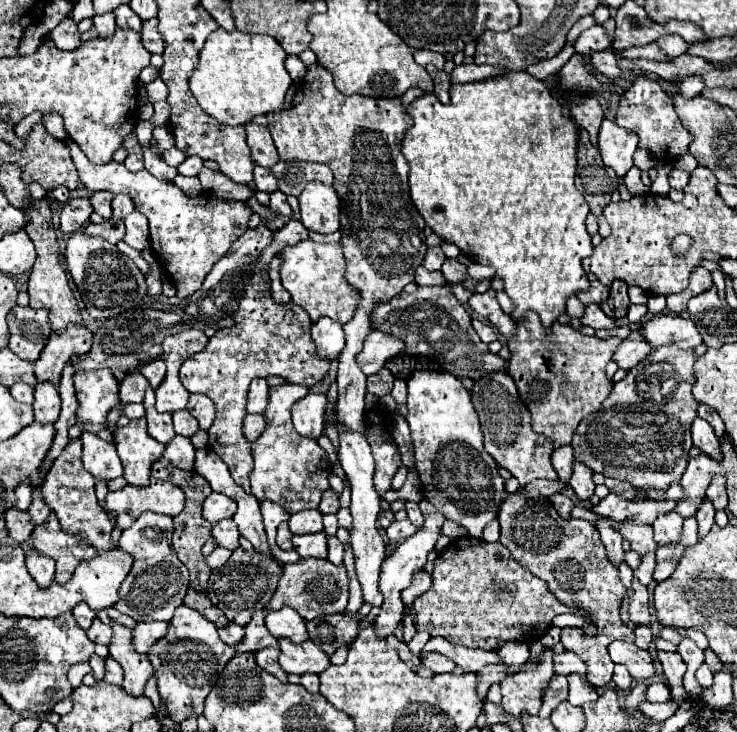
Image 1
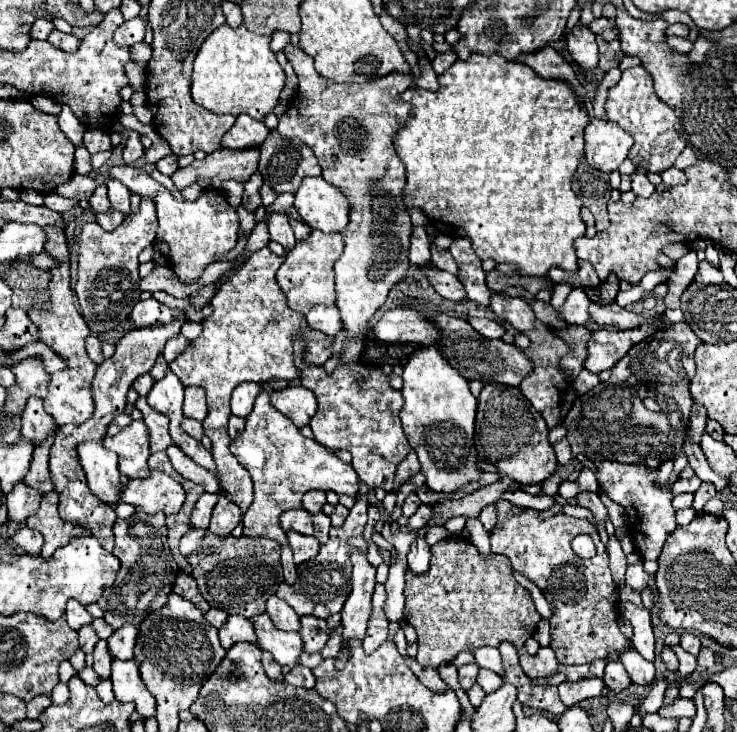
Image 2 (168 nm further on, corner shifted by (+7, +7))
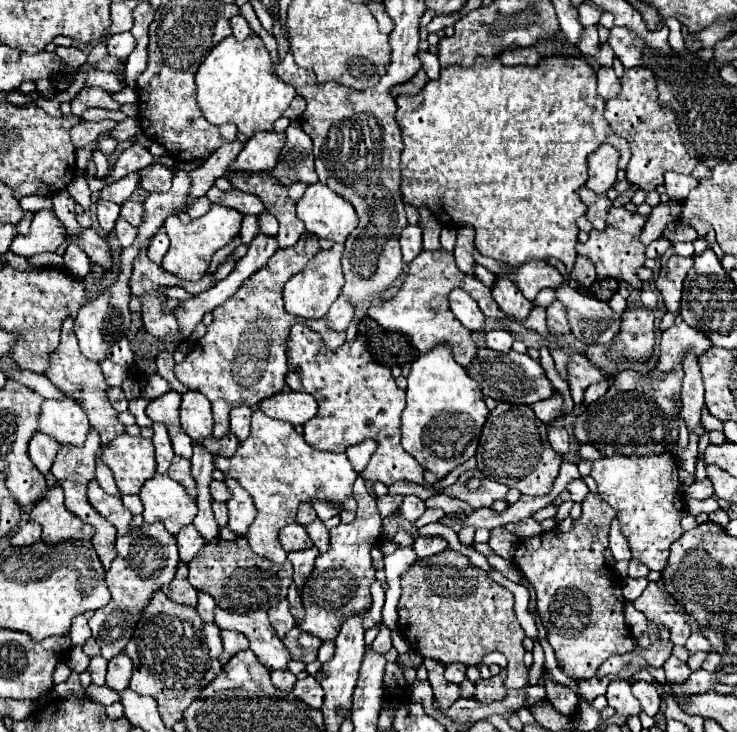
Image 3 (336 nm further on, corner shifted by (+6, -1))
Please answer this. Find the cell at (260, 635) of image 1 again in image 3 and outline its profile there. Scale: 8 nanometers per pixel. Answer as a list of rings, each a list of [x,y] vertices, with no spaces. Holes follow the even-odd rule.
[[[221,630],[221,640],[223,640],[223,652],[221,652],[221,656],[219,656],[219,662],[221,662],[221,664],[229,662],[229,658],[235,656],[237,652],[249,648],[249,644],[245,642],[245,636],[241,636],[239,632]]]

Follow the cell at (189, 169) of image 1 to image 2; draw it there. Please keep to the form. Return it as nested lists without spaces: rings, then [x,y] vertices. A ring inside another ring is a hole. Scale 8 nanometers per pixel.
[[[170,154],[168,158],[156,162],[156,168],[158,168],[162,174],[172,176],[172,174],[178,170],[178,156],[176,156],[176,154]]]

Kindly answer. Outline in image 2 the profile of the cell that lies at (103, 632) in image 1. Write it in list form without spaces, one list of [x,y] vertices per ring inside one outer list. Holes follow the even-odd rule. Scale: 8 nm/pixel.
[[[92,624],[82,626],[82,628],[78,630],[78,636],[80,636],[80,648],[82,648],[86,654],[92,654],[92,650],[94,650],[96,642],[100,640],[100,638],[98,638],[98,634],[96,634],[96,630],[92,628]]]

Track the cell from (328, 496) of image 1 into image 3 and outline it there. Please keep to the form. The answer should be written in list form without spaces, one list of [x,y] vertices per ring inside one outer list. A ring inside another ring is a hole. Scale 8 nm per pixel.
[[[301,504],[299,506],[299,510],[297,510],[297,522],[301,524],[301,526],[307,526],[307,524],[311,524],[313,520],[317,518],[317,514],[315,514],[315,510],[313,510],[313,506],[311,504]]]

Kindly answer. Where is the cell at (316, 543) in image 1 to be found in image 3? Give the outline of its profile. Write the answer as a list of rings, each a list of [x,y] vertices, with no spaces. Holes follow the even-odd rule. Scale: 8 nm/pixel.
[[[315,546],[307,548],[305,552],[291,552],[287,556],[287,560],[293,564],[293,580],[295,580],[297,586],[305,584],[305,580],[309,578],[311,570],[313,570],[317,556],[319,556],[319,550]]]

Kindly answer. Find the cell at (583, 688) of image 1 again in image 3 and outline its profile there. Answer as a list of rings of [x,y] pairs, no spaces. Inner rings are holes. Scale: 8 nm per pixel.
[[[545,676],[543,678],[545,682],[545,692],[547,692],[547,700],[553,704],[553,708],[565,716],[573,716],[577,712],[577,704],[579,704],[579,698],[577,698],[577,692],[559,684],[557,680],[553,680],[551,676]]]

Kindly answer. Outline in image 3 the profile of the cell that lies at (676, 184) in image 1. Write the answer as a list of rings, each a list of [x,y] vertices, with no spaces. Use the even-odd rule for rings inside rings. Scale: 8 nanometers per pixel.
[[[677,172],[665,174],[665,188],[667,188],[667,196],[671,200],[685,200],[697,184],[699,182],[693,176],[685,176],[685,174],[677,174]]]

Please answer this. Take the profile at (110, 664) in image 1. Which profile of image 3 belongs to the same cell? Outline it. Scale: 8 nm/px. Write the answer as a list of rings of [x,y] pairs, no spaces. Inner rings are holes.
[[[95,656],[89,662],[87,672],[91,674],[91,682],[97,686],[105,686],[105,674],[107,674],[107,660],[103,656]]]

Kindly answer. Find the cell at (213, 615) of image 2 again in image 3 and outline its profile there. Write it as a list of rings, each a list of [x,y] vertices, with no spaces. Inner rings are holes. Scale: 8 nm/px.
[[[199,592],[199,602],[195,610],[205,622],[213,622],[213,608],[215,608],[215,600],[207,592]]]

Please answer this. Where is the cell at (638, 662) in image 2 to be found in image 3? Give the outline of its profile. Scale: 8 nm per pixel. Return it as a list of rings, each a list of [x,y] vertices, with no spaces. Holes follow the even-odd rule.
[[[637,682],[633,684],[633,696],[641,702],[641,708],[647,716],[655,716],[659,712],[659,706],[661,706],[661,698],[657,694],[657,690],[653,688],[653,684],[649,682]]]

